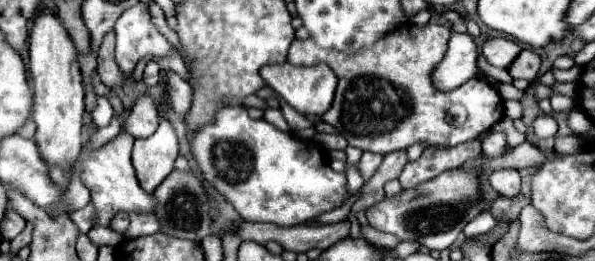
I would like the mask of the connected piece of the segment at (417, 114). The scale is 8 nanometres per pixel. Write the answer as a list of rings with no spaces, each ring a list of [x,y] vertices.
[[[406,22],[382,38],[374,48],[360,50],[358,54],[318,50],[310,38],[294,40],[288,62],[294,66],[324,62],[334,70],[338,78],[336,98],[322,120],[334,126],[350,146],[382,156],[406,150],[412,144],[452,148],[476,140],[482,132],[490,130],[502,118],[504,104],[500,94],[484,78],[472,78],[448,92],[442,92],[432,84],[432,72],[448,50],[450,34],[452,30],[448,26],[434,22],[422,28]]]

